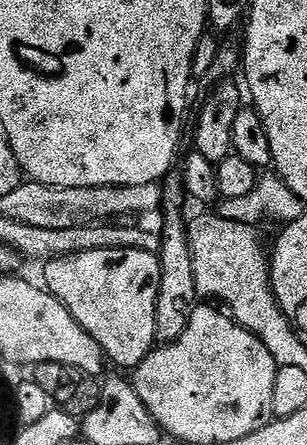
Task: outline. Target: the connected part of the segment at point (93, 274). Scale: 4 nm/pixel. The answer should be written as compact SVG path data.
M91 246L73 256L59 256L46 261L43 272L45 287L67 307L69 314L101 346L104 357L119 368L134 370L152 348L156 347L155 319L161 286L160 257L143 246Z

